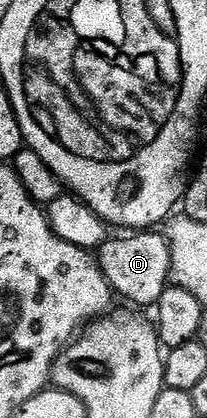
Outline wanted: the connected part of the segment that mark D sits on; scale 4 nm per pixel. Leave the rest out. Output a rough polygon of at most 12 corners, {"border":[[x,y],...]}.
{"border":[[165,234],[109,238],[96,259],[115,294],[155,306],[172,279]]}

